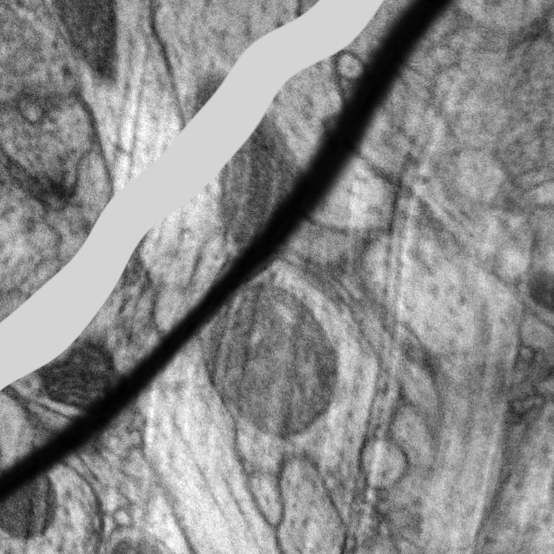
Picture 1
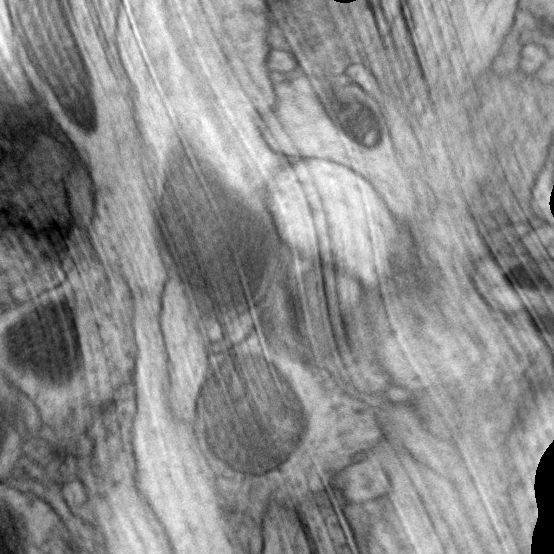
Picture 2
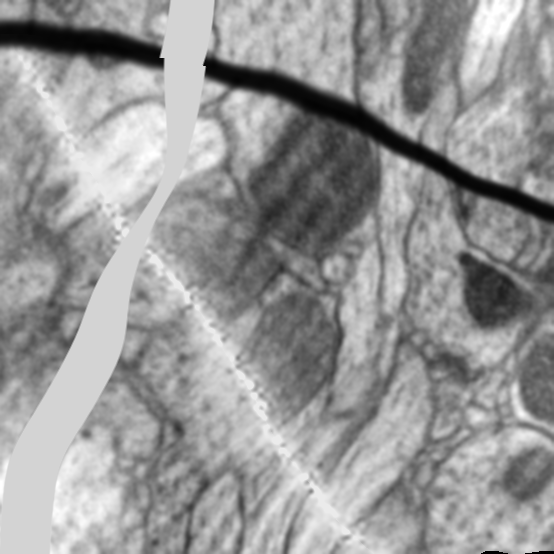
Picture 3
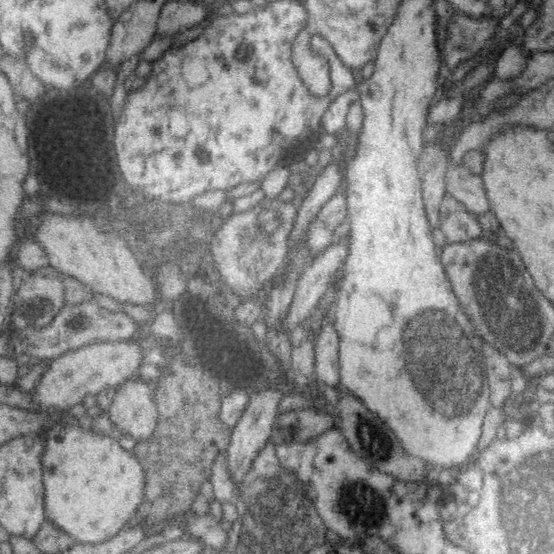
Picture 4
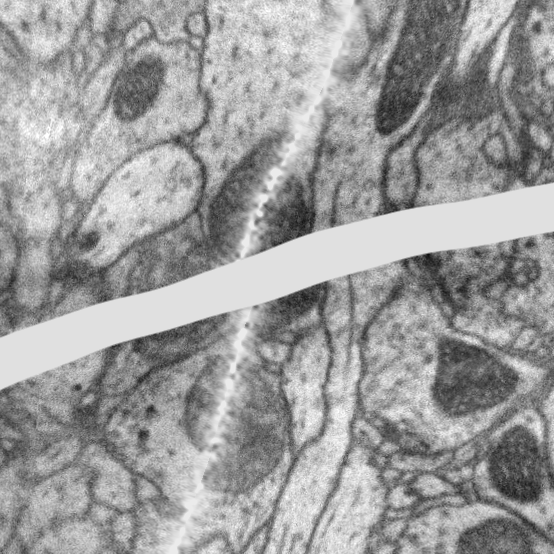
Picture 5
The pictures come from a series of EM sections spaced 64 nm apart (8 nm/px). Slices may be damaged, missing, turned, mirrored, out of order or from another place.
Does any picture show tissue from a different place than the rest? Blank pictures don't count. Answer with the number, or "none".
4

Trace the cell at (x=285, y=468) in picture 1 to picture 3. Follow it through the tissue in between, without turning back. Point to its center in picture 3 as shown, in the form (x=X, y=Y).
(x=215, y=531)

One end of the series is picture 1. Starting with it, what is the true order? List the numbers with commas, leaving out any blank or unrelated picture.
1, 2, 5, 3

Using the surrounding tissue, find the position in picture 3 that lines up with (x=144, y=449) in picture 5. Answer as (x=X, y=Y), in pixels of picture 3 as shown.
(x=180, y=397)

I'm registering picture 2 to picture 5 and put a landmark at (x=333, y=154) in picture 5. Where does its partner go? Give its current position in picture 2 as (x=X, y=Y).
(x=130, y=159)

